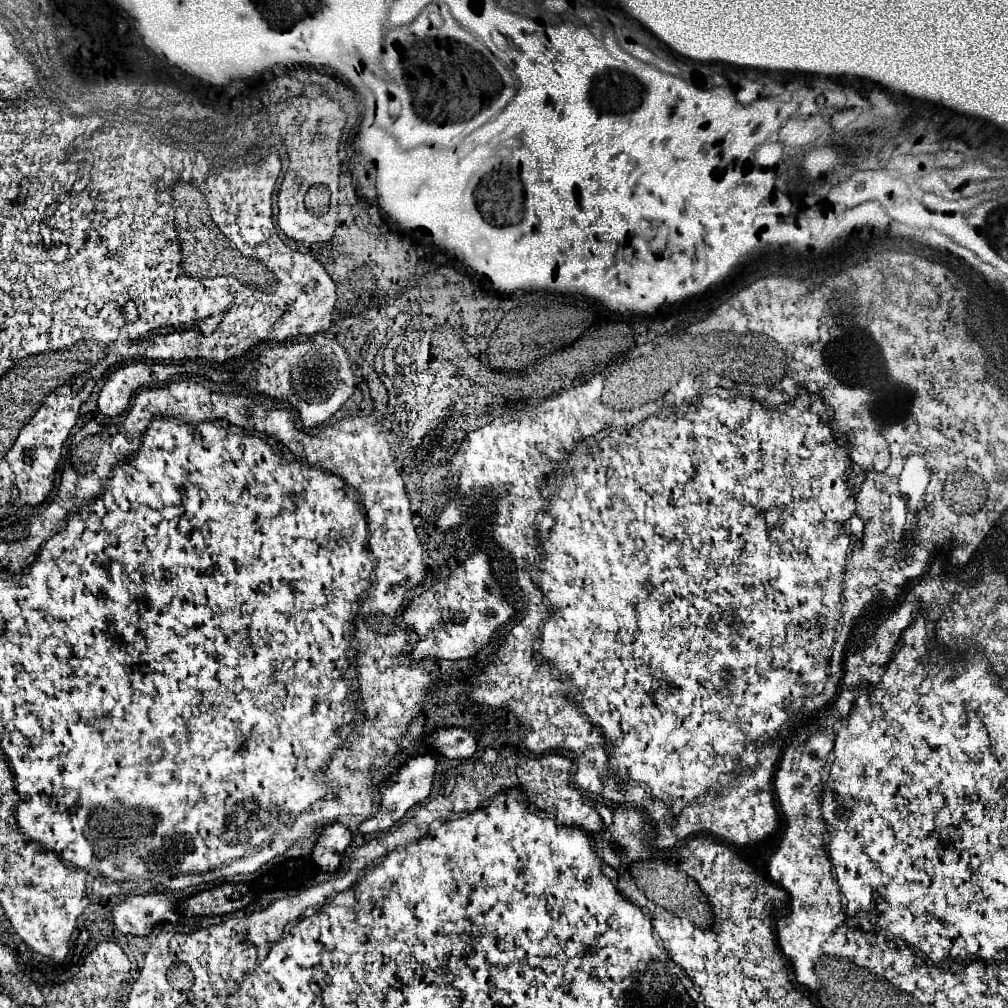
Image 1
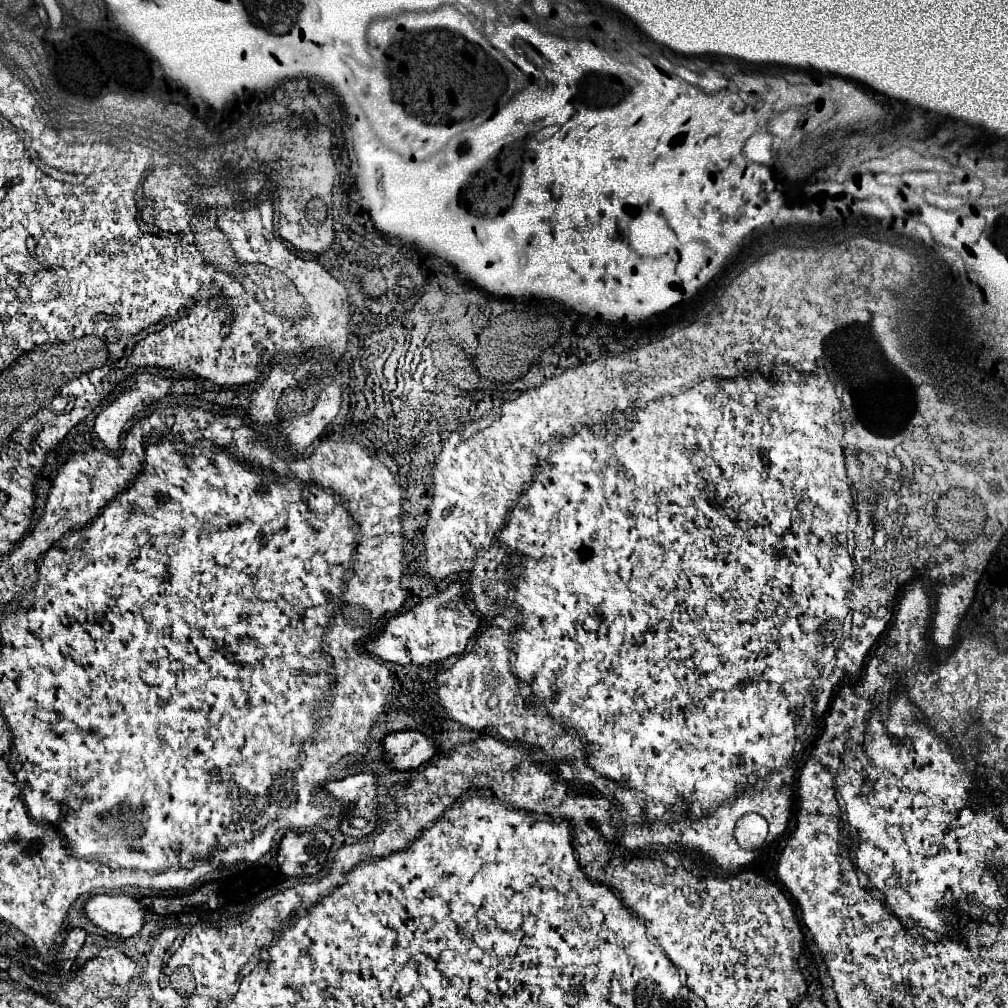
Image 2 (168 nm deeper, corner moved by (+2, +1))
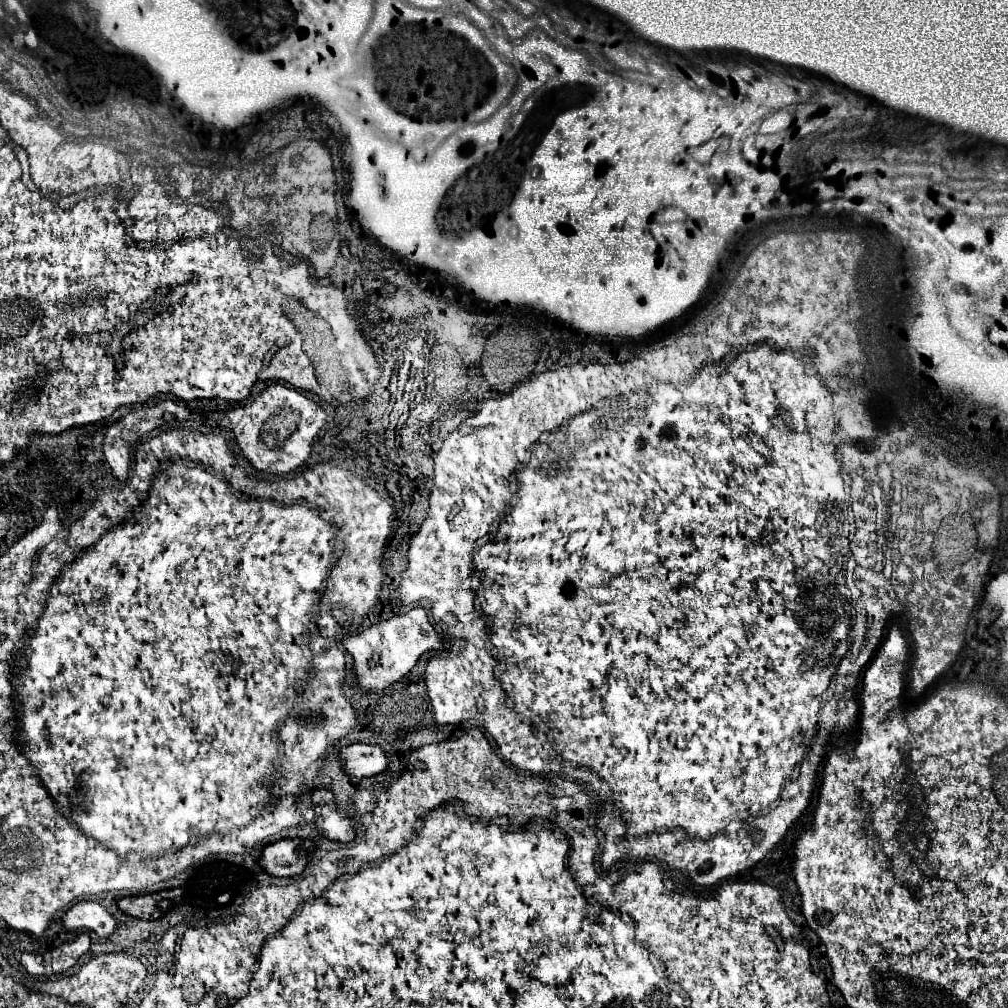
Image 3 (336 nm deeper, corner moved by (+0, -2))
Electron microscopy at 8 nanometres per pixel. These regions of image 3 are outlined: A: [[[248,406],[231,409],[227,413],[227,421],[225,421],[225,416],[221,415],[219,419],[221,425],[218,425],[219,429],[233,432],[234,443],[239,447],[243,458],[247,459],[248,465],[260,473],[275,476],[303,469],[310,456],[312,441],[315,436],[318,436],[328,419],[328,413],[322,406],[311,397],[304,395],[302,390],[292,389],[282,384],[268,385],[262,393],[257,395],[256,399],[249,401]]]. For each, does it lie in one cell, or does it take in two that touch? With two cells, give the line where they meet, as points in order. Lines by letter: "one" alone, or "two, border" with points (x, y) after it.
A: one

